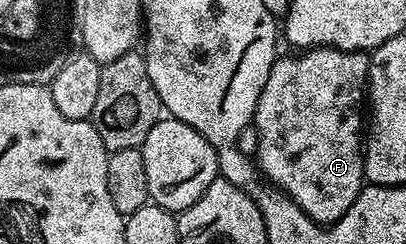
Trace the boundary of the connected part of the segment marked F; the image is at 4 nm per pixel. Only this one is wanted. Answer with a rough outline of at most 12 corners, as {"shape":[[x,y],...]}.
{"shape":[[368,53],[277,56],[254,160],[317,225],[366,184]]}

